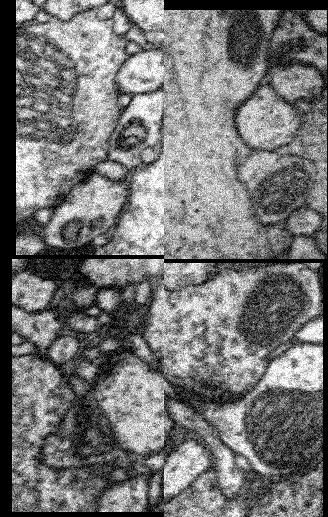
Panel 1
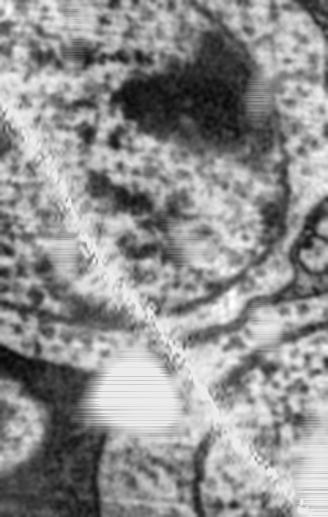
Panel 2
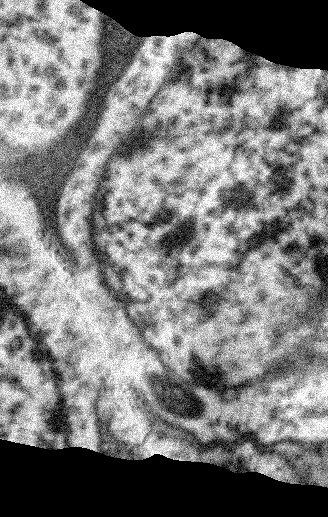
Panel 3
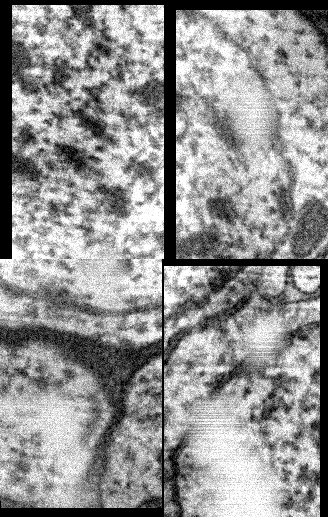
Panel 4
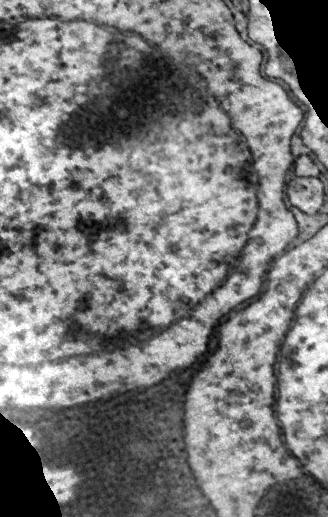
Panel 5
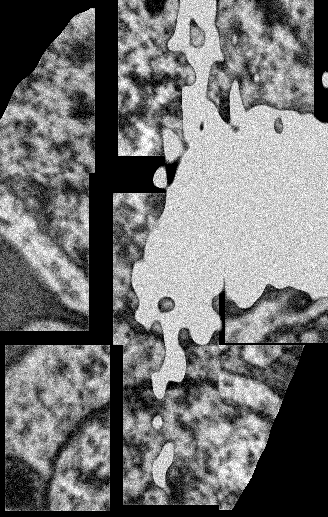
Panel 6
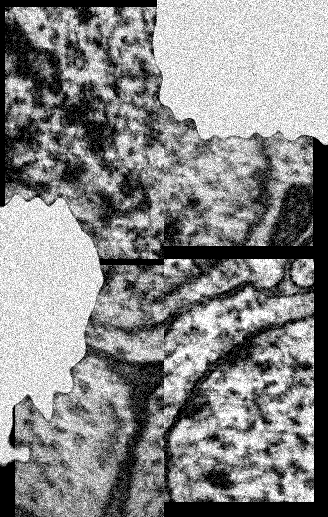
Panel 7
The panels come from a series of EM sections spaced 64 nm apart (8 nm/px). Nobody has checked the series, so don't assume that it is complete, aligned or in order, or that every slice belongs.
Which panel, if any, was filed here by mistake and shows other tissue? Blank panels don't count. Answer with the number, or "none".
1

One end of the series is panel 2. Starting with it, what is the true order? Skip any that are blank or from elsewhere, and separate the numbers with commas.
2, 5, 6, 3, 4, 7

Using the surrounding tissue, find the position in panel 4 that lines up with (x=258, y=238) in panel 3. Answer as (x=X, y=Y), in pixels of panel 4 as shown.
(x=151, y=174)

